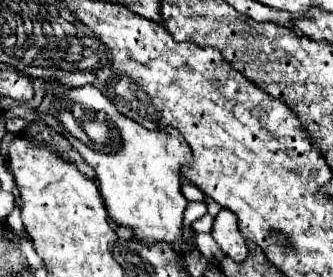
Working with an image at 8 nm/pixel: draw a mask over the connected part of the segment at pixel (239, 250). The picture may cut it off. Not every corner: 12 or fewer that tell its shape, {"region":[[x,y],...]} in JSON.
{"region":[[222,209],[212,237],[230,259],[248,257],[236,215]]}

